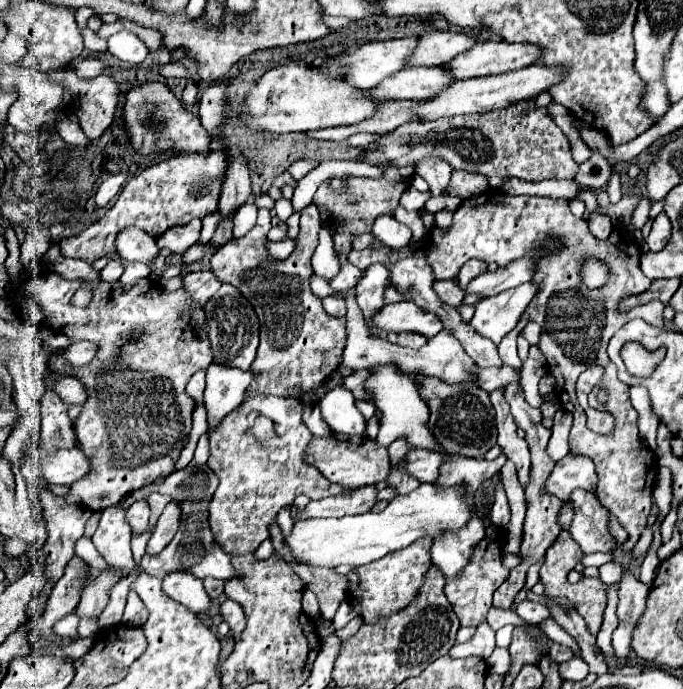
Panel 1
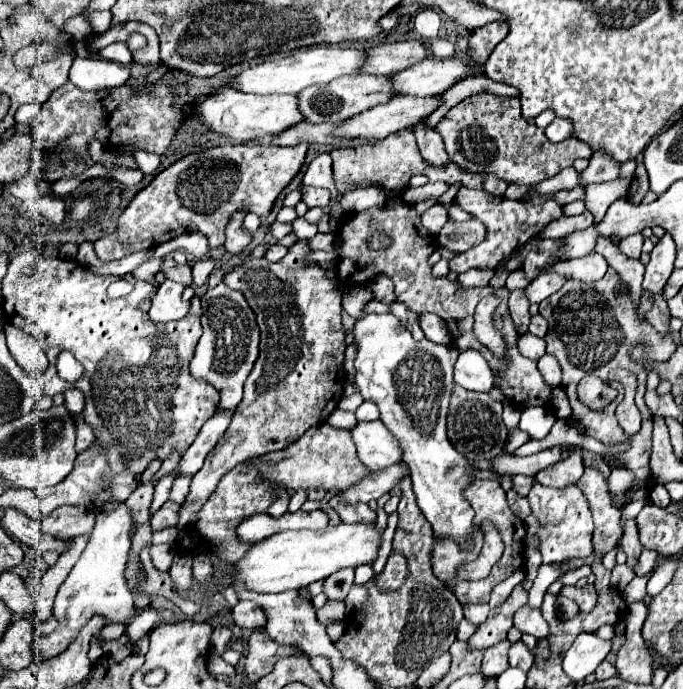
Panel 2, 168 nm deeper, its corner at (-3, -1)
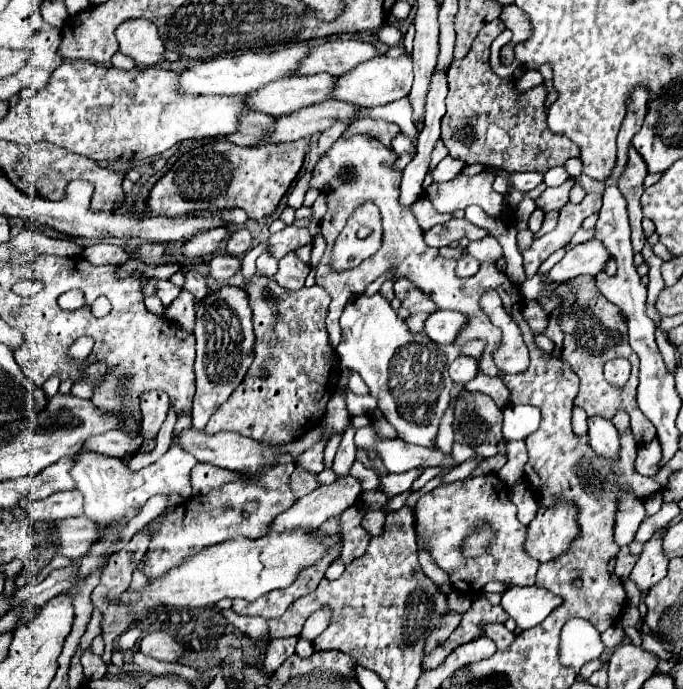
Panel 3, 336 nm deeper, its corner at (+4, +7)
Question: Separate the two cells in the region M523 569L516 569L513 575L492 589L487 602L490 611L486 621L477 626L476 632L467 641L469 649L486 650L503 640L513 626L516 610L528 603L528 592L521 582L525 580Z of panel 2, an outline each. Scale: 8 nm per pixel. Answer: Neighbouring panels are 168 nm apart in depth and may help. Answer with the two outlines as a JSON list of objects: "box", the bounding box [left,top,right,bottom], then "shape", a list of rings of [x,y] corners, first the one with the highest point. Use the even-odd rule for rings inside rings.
[{"box":[487,569,525,609],"shape":[[[516,569],[513,575],[503,580],[502,583],[497,584],[494,589],[492,589],[490,599],[487,602],[490,609],[500,606],[504,601],[510,597],[512,590],[515,586],[521,585],[521,582],[525,580],[525,572],[523,569]]]},{"box":[467,585,528,650],"shape":[[[522,585],[515,586],[510,597],[500,606],[490,609],[483,624],[477,626],[476,632],[467,641],[469,649],[486,650],[503,640],[513,626],[513,616],[516,610],[528,603],[528,592]]]}]

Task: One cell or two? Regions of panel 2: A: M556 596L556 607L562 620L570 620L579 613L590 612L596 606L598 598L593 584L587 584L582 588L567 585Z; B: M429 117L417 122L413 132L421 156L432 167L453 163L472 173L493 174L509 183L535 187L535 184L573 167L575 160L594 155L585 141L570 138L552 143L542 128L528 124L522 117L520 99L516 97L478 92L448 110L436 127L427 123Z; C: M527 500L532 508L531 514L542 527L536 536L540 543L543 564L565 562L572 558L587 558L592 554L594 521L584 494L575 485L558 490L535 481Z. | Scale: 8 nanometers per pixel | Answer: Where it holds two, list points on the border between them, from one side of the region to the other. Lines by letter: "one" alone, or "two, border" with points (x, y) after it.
A: two, border (560, 594), (571, 599), (577, 605), (580, 612)
B: two, border (435, 127), (434, 129), (443, 141), (444, 151), (451, 162)
C: one

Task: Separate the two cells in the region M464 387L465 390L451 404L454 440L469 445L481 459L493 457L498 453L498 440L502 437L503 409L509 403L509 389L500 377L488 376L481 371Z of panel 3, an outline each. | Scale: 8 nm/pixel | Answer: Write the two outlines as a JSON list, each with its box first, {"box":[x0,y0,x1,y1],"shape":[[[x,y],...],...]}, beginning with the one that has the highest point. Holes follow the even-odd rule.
[{"box":[464,371,509,409],"shape":[[[480,371],[473,381],[468,382],[464,387],[469,392],[482,392],[482,394],[490,396],[499,408],[505,409],[509,403],[509,389],[500,377],[488,376]]]},{"box":[451,389,504,459],"shape":[[[467,389],[462,390],[451,405],[455,442],[469,445],[476,452],[476,456],[480,456],[481,459],[497,455],[498,440],[502,437],[504,423],[503,409],[499,408],[490,396],[482,392],[469,392]]]}]

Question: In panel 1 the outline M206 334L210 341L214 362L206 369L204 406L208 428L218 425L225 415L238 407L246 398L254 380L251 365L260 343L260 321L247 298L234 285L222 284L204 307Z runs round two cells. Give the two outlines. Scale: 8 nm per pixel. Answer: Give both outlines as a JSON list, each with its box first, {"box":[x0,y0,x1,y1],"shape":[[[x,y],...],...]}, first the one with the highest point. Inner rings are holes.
[{"box":[204,284,260,369],"shape":[[[222,284],[205,304],[204,313],[214,362],[250,369],[260,343],[260,321],[247,298],[234,285]]]},{"box":[204,362,254,428],"shape":[[[212,362],[206,369],[204,406],[206,408],[208,428],[218,425],[225,415],[238,407],[246,398],[254,373],[251,369],[228,366]]]}]

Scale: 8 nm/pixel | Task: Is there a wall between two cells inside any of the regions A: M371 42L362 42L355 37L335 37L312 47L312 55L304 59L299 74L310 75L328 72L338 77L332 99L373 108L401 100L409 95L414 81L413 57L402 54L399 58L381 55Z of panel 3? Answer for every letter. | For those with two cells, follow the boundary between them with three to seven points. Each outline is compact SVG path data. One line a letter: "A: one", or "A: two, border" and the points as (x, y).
A: two, border (381, 55), (359, 63), (350, 71), (337, 76)

